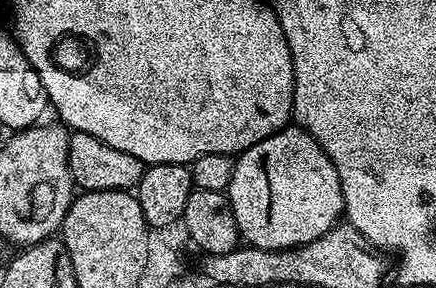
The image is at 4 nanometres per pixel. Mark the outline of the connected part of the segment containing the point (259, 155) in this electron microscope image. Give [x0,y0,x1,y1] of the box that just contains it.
[227,127,345,249]

